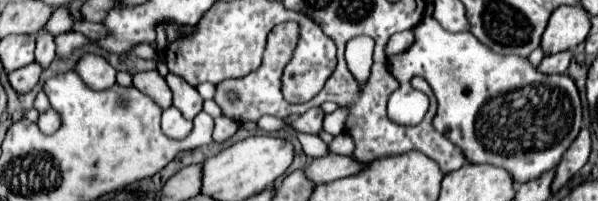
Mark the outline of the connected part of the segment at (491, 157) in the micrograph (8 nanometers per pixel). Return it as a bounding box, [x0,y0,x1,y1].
[388,16,582,184]

